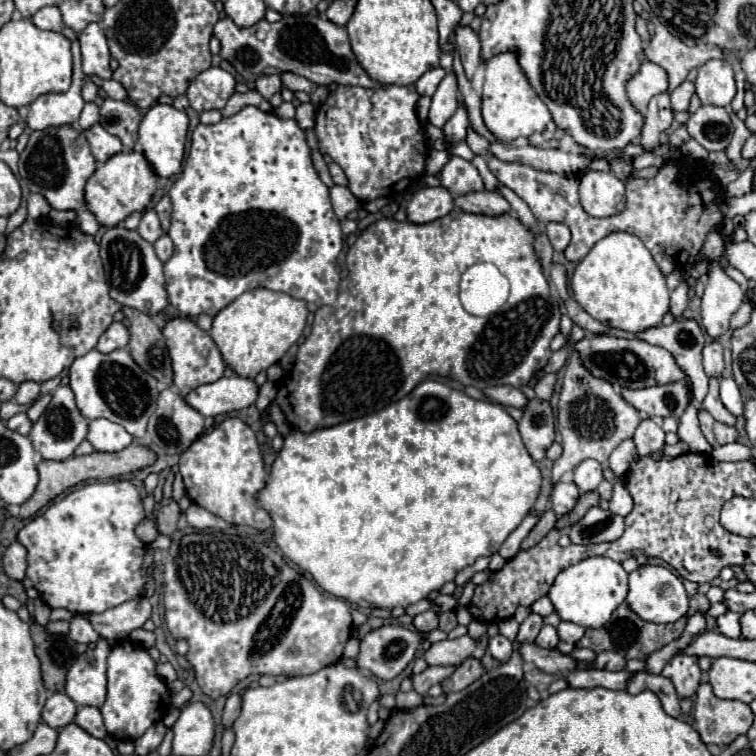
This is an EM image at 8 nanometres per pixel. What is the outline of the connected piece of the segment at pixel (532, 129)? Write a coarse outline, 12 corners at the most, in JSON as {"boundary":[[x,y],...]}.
{"boundary":[[515,53],[485,65],[481,115],[497,141],[551,121]]}

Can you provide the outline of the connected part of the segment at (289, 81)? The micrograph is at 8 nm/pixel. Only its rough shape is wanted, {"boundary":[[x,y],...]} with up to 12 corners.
{"boundary":[[283,73],[281,81],[291,91],[313,93],[315,83],[295,73]]}

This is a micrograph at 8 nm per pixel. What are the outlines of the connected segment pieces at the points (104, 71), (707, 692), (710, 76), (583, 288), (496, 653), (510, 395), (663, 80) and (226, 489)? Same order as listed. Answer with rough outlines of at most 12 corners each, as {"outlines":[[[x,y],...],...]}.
{"outlines":[[[99,23],[79,33],[83,73],[112,78]],[[694,697],[693,727],[709,745],[729,745],[753,725],[741,701]],[[731,65],[699,67],[695,89],[703,105],[727,107],[735,97]],[[611,233],[571,277],[577,303],[641,333],[669,311],[643,241]],[[507,637],[489,639],[487,653],[503,663],[511,657]],[[507,385],[487,387],[491,401],[525,409],[529,399],[521,389]],[[643,61],[625,89],[643,113],[653,95],[667,91],[659,65]],[[227,417],[179,457],[187,497],[261,531],[257,437]]]}

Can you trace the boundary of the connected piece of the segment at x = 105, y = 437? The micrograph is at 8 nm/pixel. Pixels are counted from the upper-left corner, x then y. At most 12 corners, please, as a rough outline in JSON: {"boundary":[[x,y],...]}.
{"boundary":[[109,419],[91,421],[95,451],[121,451],[133,437]]}

